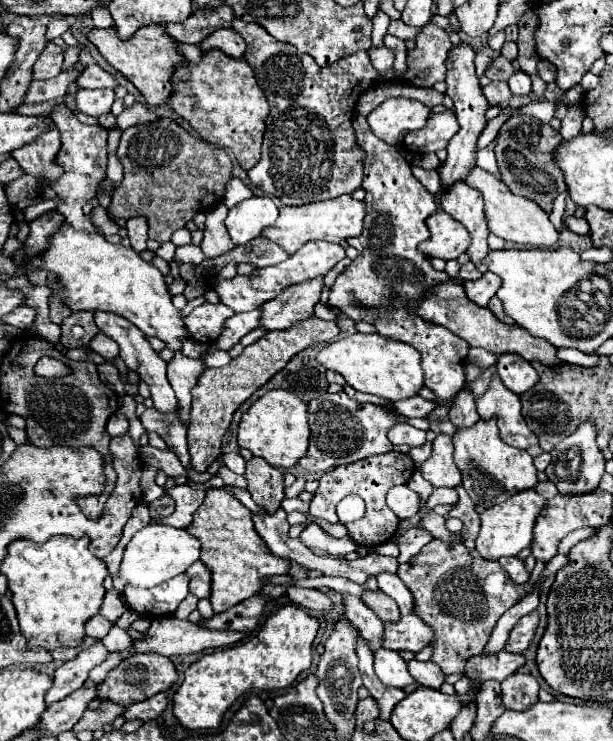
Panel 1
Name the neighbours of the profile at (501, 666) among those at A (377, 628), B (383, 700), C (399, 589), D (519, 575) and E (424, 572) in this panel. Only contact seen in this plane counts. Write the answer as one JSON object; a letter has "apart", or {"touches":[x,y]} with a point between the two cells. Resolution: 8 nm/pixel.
{"A":"apart","B":"apart","C":"apart","D":"apart","E":{"touches":[470,657]}}

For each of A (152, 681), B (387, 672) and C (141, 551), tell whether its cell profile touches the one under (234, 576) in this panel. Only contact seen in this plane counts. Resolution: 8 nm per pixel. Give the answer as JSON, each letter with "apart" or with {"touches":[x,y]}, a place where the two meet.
{"A":"apart","B":"apart","C":{"touches":[197,539]}}

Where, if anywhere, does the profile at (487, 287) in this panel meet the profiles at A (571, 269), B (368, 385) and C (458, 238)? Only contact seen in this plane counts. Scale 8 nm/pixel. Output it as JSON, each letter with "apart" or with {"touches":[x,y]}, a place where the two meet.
{"A":{"touches":[499,277]},"B":"apart","C":"apart"}

